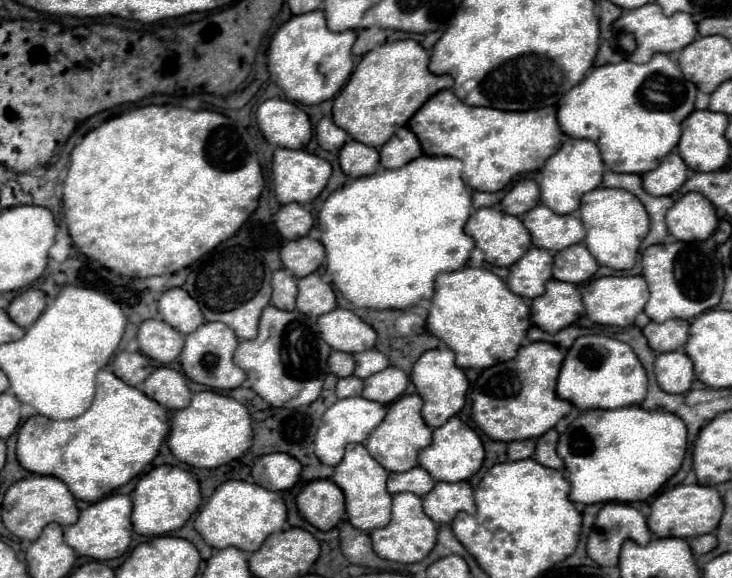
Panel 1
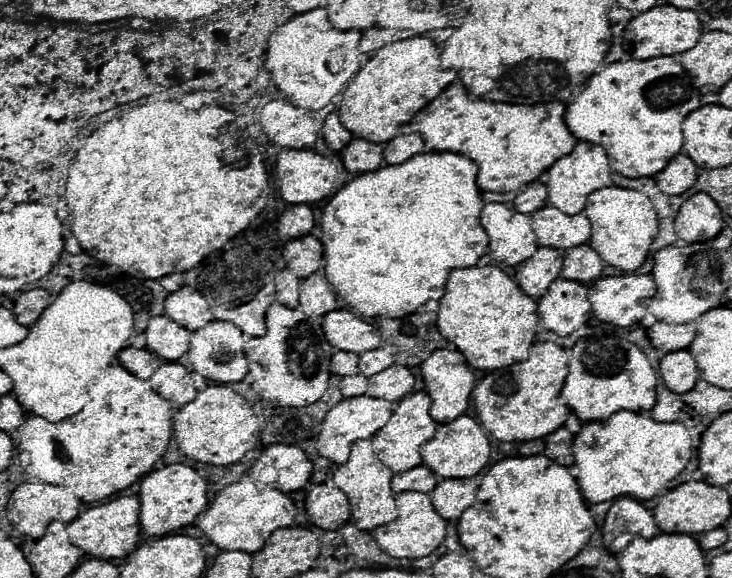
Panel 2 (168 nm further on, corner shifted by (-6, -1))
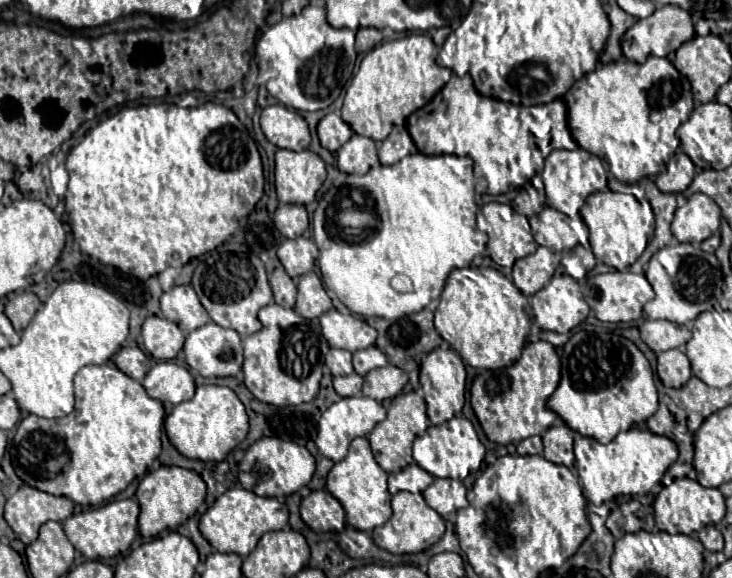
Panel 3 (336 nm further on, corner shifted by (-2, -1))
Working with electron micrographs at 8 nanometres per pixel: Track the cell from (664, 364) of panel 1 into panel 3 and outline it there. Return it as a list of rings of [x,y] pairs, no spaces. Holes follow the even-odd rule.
[[[666,350],[658,354],[658,378],[666,388],[680,388],[690,378],[690,360],[682,350]]]

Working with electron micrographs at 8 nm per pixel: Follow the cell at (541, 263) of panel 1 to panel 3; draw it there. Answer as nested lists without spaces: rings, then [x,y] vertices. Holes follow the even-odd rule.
[[[538,246],[538,250],[514,264],[512,280],[524,296],[532,296],[542,290],[554,274],[554,252],[550,248]]]

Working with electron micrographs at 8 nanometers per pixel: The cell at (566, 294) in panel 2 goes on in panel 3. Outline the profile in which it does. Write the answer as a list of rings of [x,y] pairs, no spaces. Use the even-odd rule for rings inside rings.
[[[568,274],[554,276],[546,288],[532,296],[530,304],[536,324],[560,334],[568,334],[590,312],[578,282]]]

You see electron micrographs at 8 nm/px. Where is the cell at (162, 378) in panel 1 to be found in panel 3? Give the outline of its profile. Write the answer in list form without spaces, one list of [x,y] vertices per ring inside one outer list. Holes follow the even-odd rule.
[[[176,362],[154,364],[154,368],[142,380],[142,386],[146,388],[148,396],[170,404],[190,400],[196,388],[192,374],[184,366],[178,366]]]

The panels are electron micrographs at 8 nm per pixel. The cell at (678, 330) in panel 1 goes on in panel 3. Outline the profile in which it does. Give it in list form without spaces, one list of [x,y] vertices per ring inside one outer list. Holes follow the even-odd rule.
[[[644,320],[640,324],[640,336],[654,350],[654,354],[660,354],[684,346],[692,334],[686,326],[668,320]]]

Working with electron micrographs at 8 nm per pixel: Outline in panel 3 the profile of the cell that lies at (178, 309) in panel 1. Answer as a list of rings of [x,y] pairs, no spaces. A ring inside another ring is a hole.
[[[190,284],[174,286],[170,292],[164,292],[160,298],[160,308],[164,318],[174,320],[184,332],[192,332],[210,320]]]

